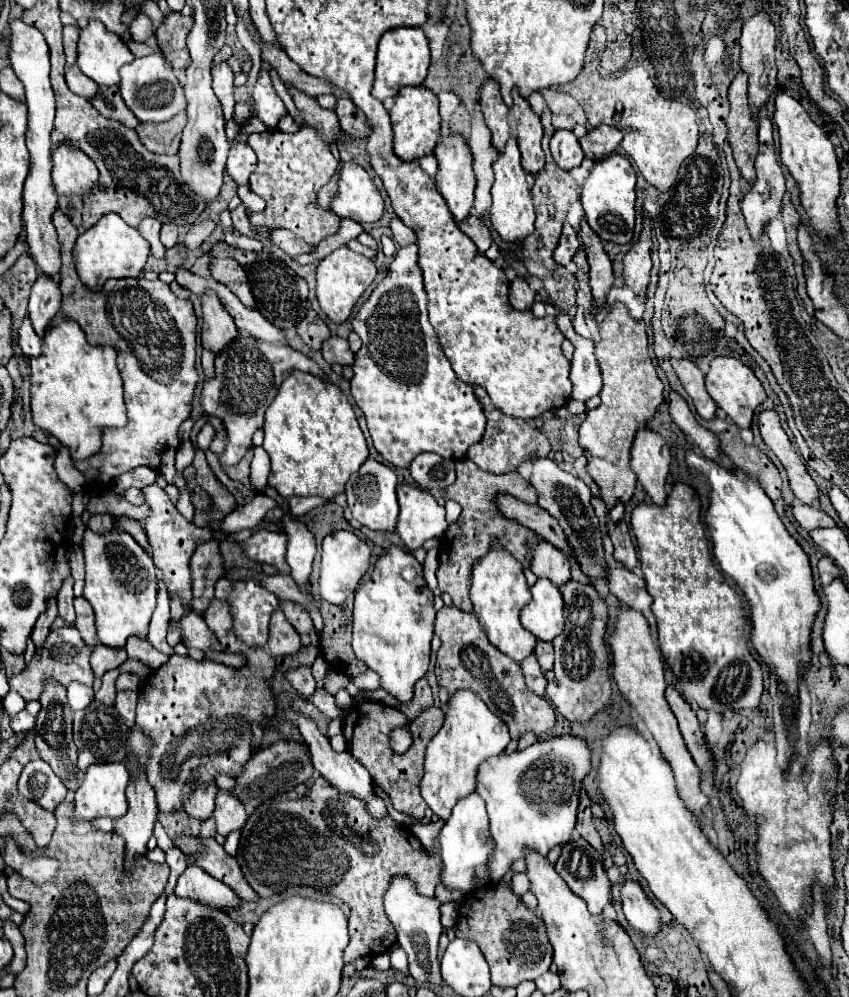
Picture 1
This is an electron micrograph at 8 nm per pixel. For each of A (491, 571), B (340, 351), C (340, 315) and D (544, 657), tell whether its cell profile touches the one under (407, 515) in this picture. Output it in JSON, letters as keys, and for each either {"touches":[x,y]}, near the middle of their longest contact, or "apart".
{"A":"apart","B":"apart","C":"apart","D":"apart"}

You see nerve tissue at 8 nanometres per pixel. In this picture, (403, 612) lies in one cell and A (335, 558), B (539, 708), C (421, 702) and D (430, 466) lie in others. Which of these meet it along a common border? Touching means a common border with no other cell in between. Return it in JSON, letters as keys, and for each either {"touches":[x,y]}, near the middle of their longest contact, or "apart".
{"A":{"touches":[357,586]},"B":{"touches":[433,623]},"C":{"touches":[413,690]},"D":"apart"}

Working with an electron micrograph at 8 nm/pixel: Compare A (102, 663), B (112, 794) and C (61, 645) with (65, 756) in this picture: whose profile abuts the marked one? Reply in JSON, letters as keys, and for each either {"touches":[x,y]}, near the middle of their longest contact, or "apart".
{"A":"apart","B":{"touches":[80,781]},"C":{"touches":[53,683]}}

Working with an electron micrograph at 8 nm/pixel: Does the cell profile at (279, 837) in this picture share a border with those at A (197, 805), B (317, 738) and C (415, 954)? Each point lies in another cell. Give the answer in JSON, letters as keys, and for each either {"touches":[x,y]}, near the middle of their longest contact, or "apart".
{"A":"apart","B":{"touches":[352,796]},"C":{"touches":[388,889]}}

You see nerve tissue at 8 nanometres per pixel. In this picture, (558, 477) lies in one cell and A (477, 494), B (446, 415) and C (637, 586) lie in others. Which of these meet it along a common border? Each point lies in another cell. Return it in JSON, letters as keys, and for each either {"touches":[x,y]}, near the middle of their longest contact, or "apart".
{"A":{"touches":[530,484]},"B":"apart","C":{"touches":[605,570]}}

